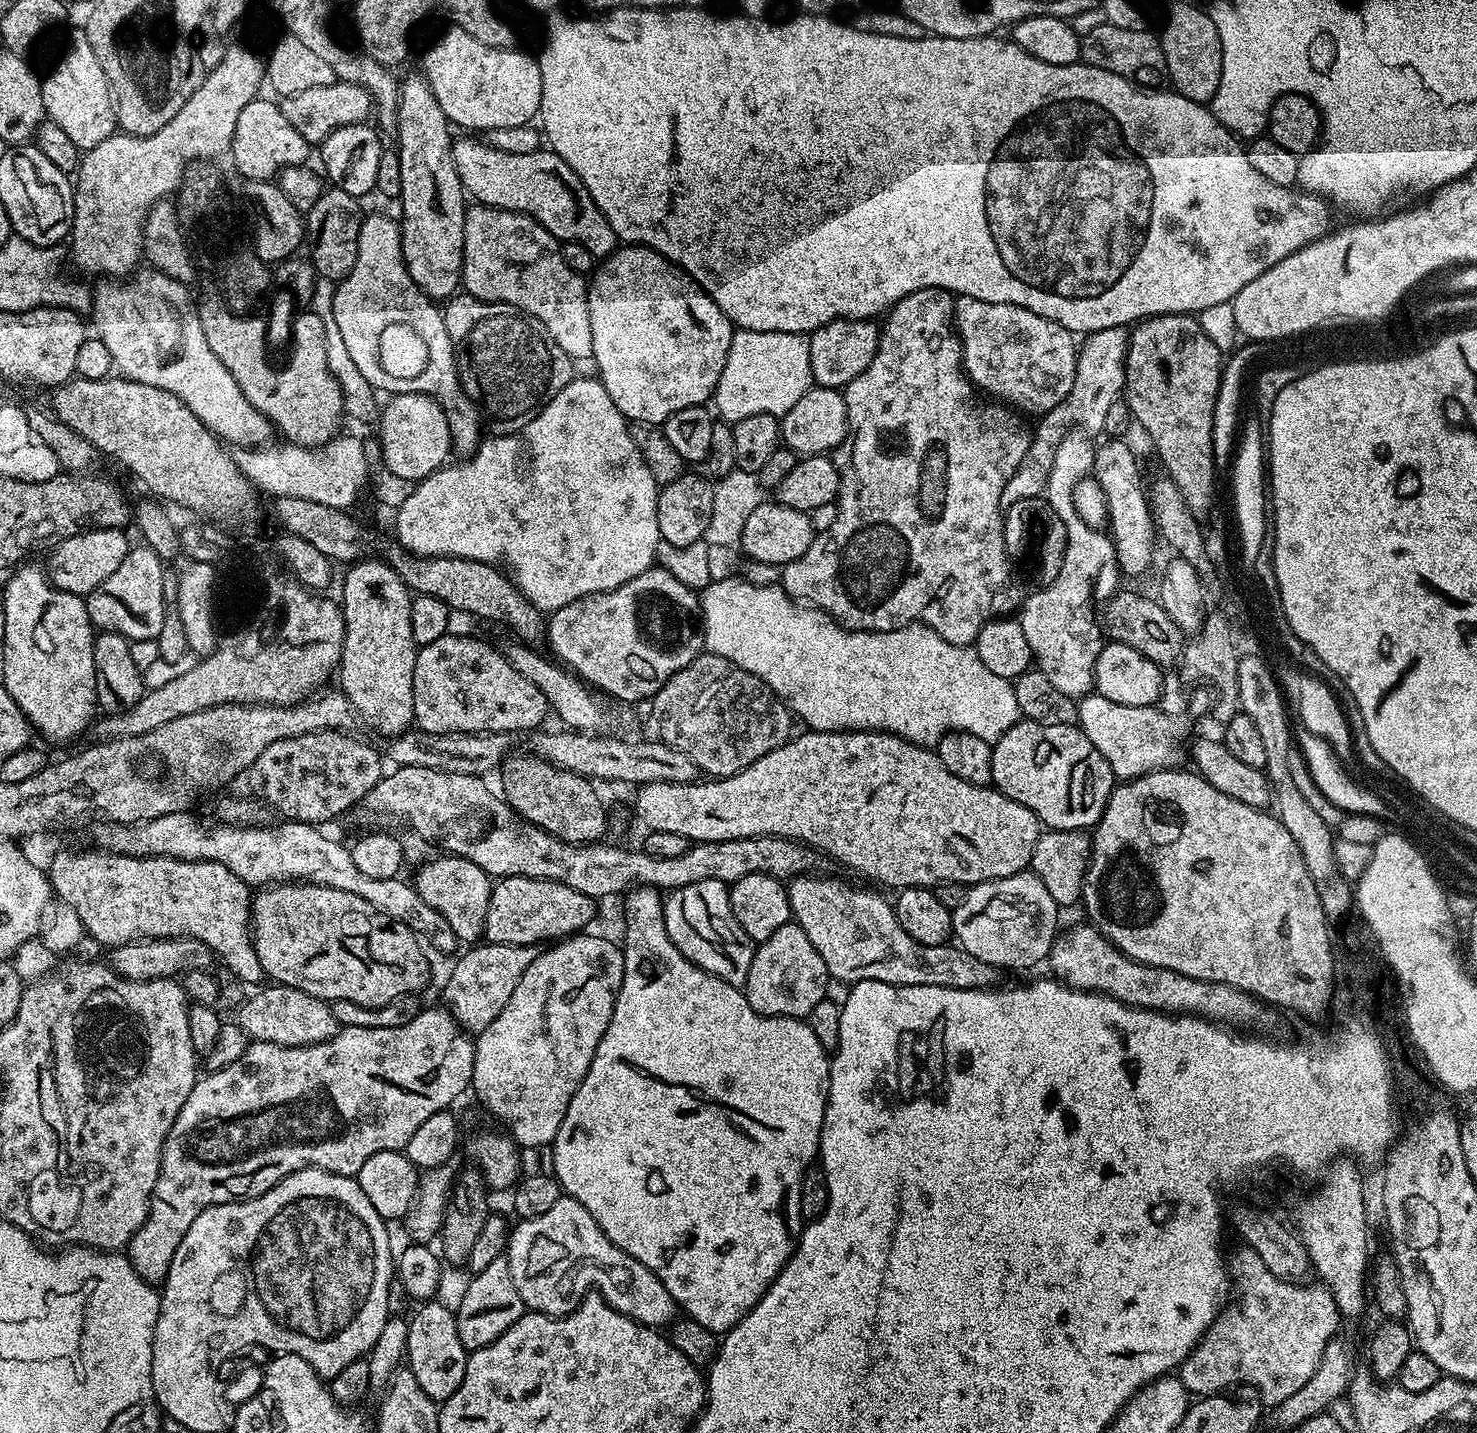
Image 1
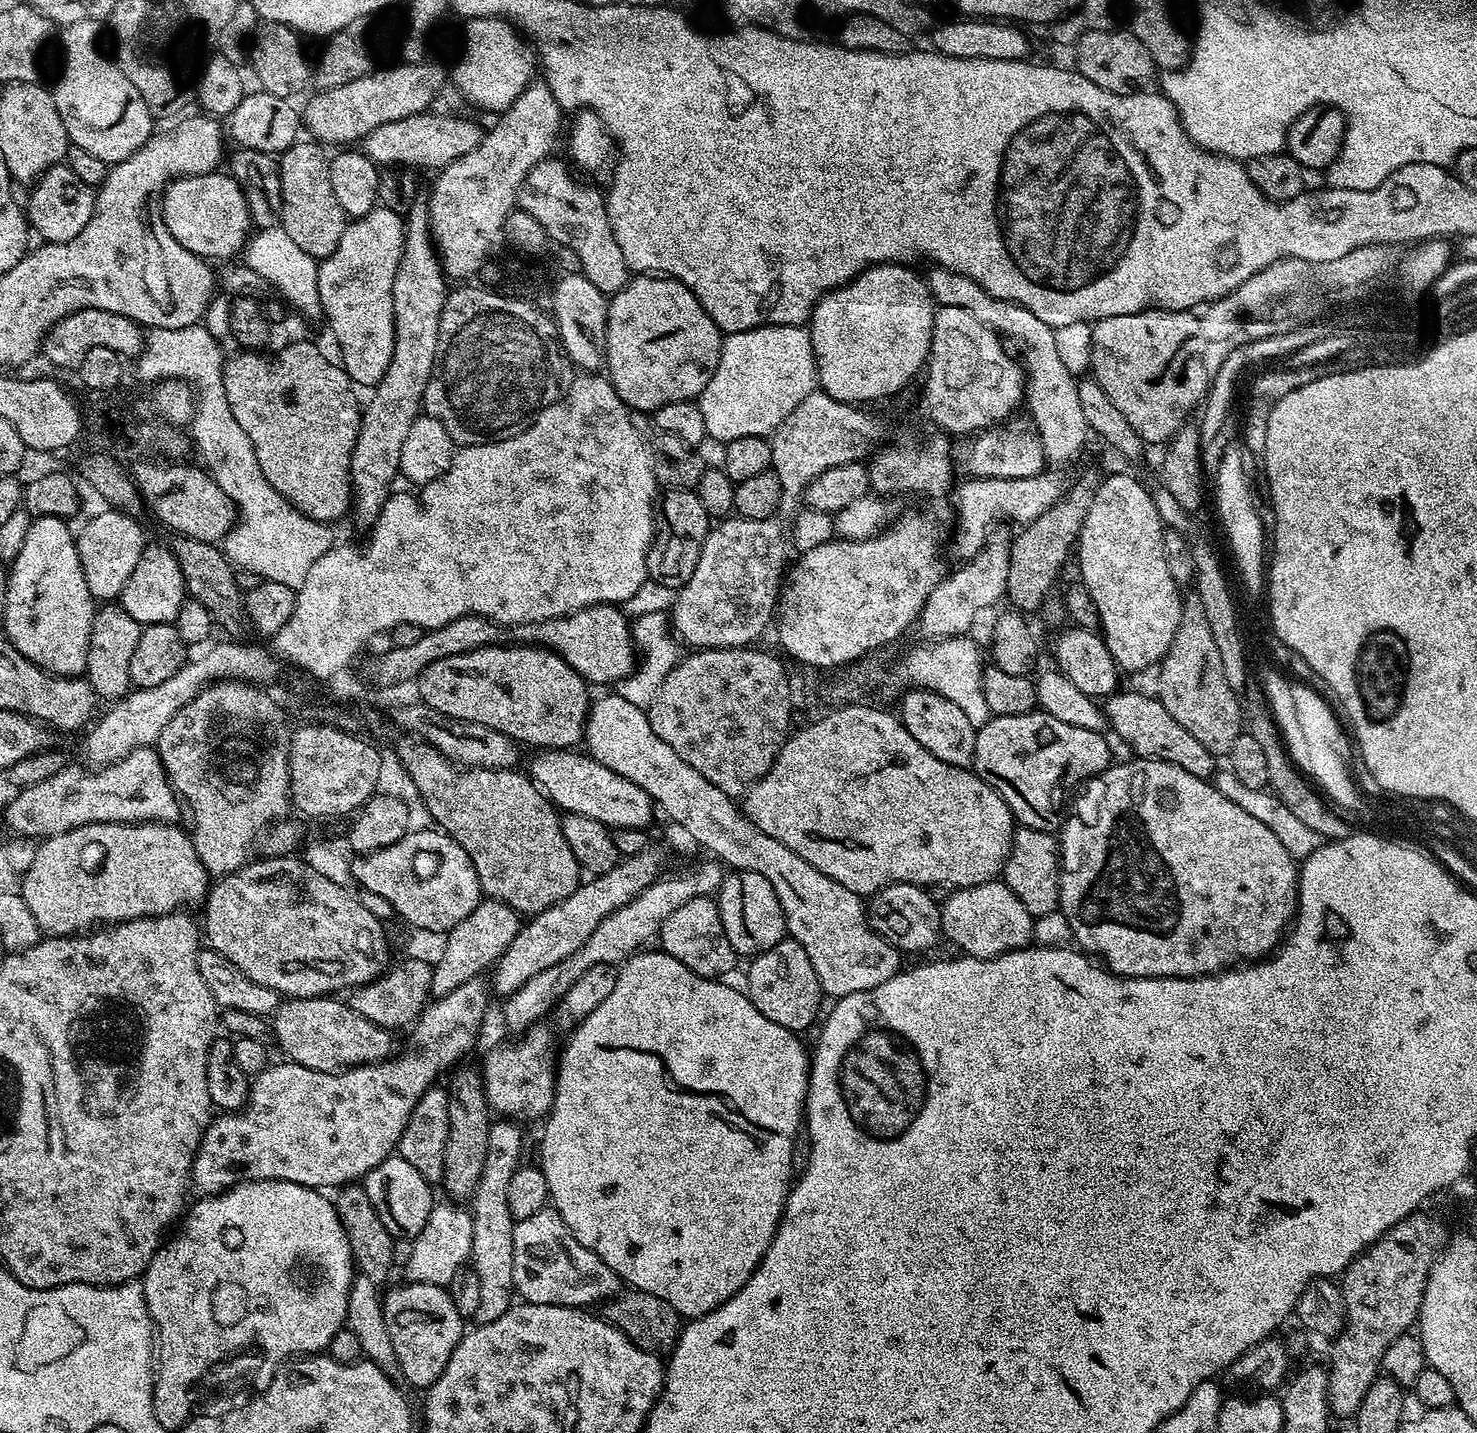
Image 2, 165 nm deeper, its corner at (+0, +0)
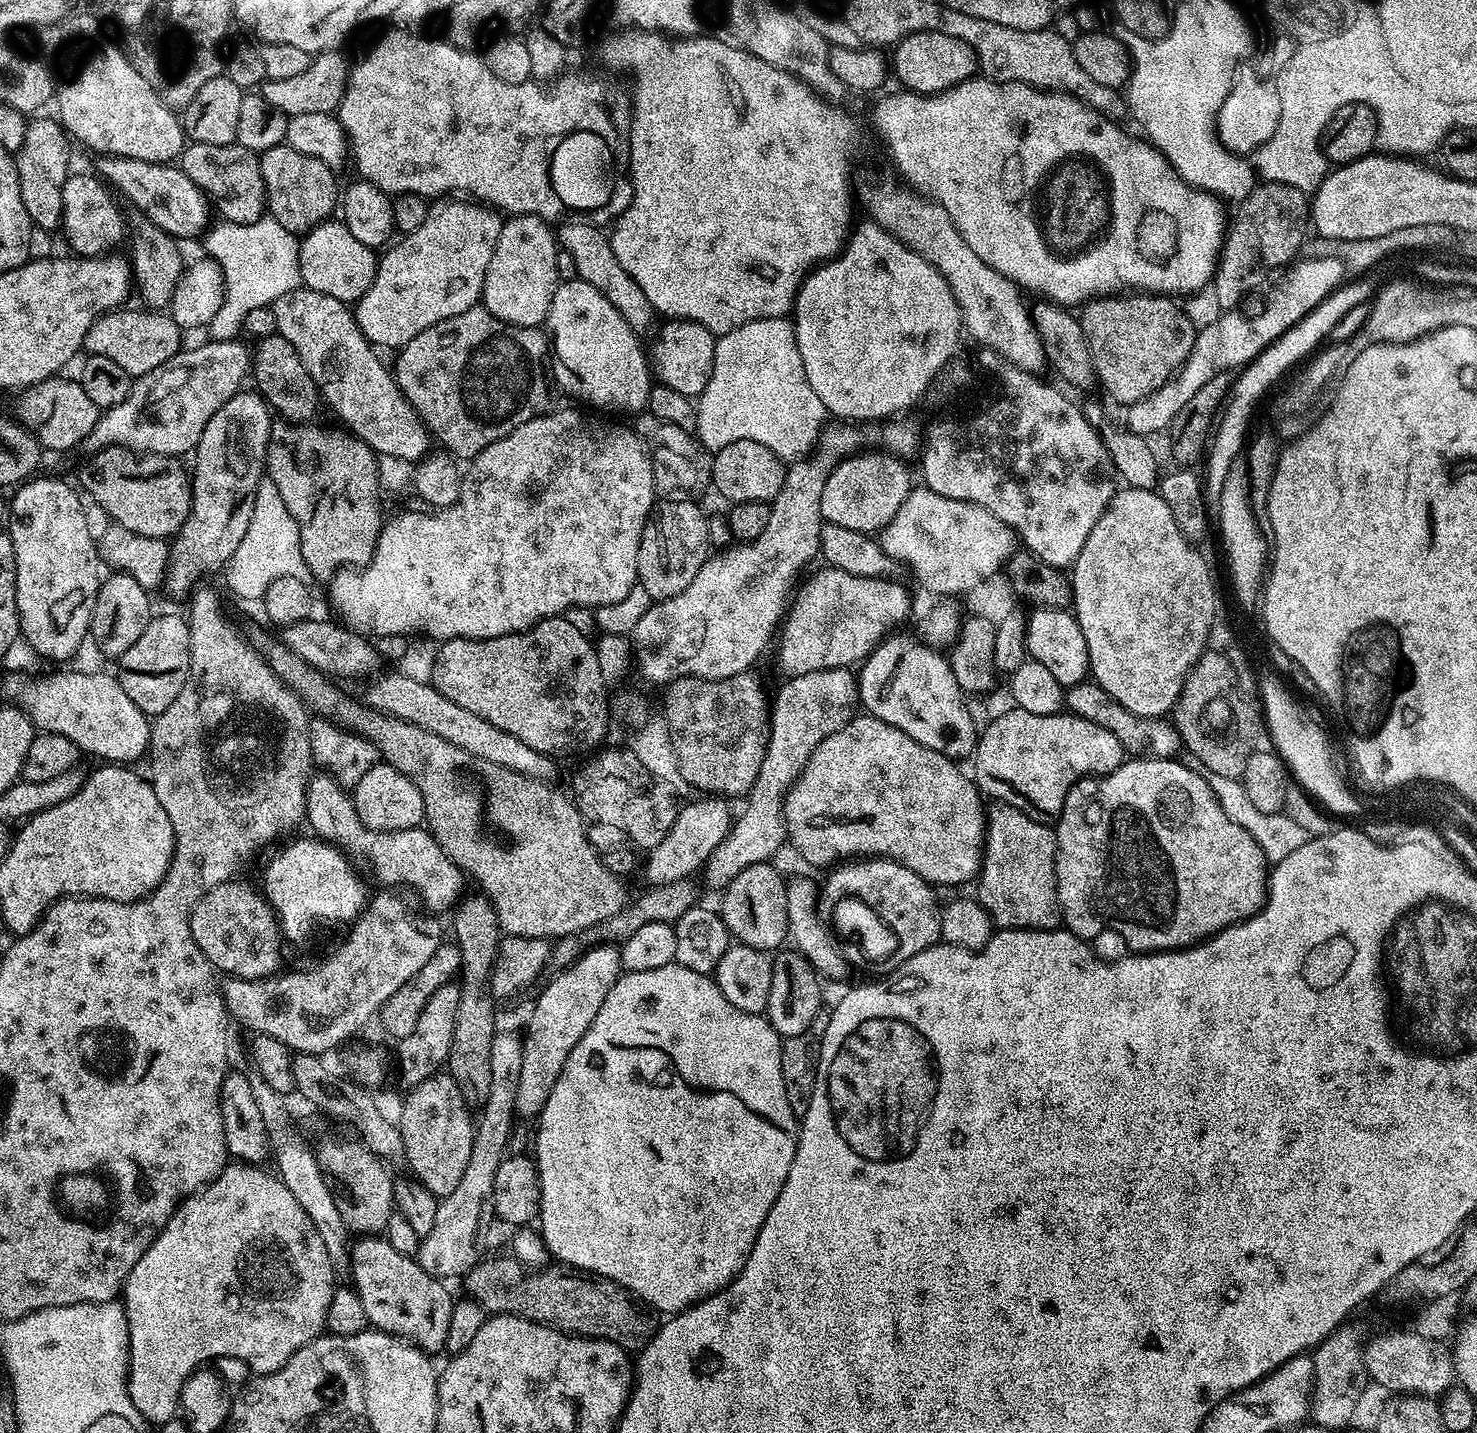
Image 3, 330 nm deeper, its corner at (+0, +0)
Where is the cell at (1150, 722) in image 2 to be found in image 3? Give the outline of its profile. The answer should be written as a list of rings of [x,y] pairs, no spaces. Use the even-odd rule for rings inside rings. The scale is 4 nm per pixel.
[[[1095,682],[1071,685],[1064,693],[1064,708],[1073,716],[1081,716],[1094,722],[1094,726],[1102,726],[1102,730],[1110,730],[1110,734],[1114,734],[1114,738],[1122,742],[1129,757],[1171,760],[1177,755],[1176,751],[1181,751],[1182,745],[1175,724],[1159,716],[1139,716],[1126,710]]]

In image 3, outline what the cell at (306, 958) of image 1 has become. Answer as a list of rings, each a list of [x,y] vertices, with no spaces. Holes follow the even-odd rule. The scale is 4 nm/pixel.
[[[233,878],[227,884],[214,886],[214,890],[201,898],[190,914],[190,934],[194,934],[194,942],[198,942],[202,954],[206,954],[217,973],[241,976],[243,980],[262,980],[266,976],[277,975],[276,959],[280,956],[282,933],[276,913],[263,895],[257,889],[255,892],[250,885],[239,884],[238,881],[239,879]]]

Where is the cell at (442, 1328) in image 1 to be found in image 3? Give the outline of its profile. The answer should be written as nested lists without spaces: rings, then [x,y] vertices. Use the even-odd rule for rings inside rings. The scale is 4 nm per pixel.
[[[364,1234],[357,1240],[360,1241],[351,1245],[350,1280],[358,1298],[362,1298],[369,1325],[402,1340],[411,1340],[429,1354],[443,1353],[454,1296],[420,1265],[419,1259],[398,1254],[388,1240],[376,1234]]]

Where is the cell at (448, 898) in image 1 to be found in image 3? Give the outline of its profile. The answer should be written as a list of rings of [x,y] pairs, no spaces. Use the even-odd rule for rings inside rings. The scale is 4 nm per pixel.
[[[323,770],[313,771],[308,779],[304,811],[306,824],[316,831],[313,833],[319,839],[335,844],[353,861],[364,859],[380,886],[403,886],[416,893],[425,909],[436,914],[440,914],[443,908],[451,909],[461,899],[462,873],[427,827],[411,828],[405,832],[371,832],[358,818],[349,789]]]

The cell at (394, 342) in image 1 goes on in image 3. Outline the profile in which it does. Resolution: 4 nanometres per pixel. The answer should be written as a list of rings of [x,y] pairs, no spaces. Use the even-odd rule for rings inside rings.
[[[329,218],[321,224],[315,224],[310,231],[303,233],[299,246],[303,287],[345,302],[355,302],[366,294],[370,282],[374,282],[377,253],[362,246],[362,242],[358,242],[358,238],[354,238],[354,234],[350,234],[350,230],[339,219]]]

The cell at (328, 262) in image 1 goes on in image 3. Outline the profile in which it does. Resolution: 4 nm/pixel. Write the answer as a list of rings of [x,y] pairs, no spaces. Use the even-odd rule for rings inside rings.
[[[289,144],[270,146],[270,150],[259,153],[262,182],[266,190],[267,215],[273,216],[286,230],[293,234],[310,231],[315,224],[329,219],[338,208],[338,188],[336,192],[337,173],[331,172],[326,162],[318,162],[318,158],[310,158],[310,154],[302,154]]]

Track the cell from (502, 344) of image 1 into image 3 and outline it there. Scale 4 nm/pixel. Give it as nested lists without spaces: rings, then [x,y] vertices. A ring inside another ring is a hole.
[[[477,306],[462,314],[454,314],[454,318],[446,318],[422,330],[422,334],[399,349],[397,356],[400,356],[394,367],[397,386],[428,432],[437,441],[440,439],[439,447],[457,461],[472,461],[490,446],[490,442],[506,438],[510,430],[549,411],[553,388],[550,383],[549,337],[539,327],[524,328],[500,321],[486,307]]]

